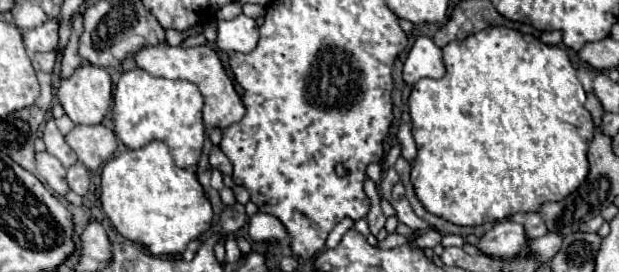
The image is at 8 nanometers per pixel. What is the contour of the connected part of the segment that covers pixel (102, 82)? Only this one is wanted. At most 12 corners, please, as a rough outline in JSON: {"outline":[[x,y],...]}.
{"outline":[[82,65],[58,89],[76,125],[98,125],[112,105],[106,69]]}

